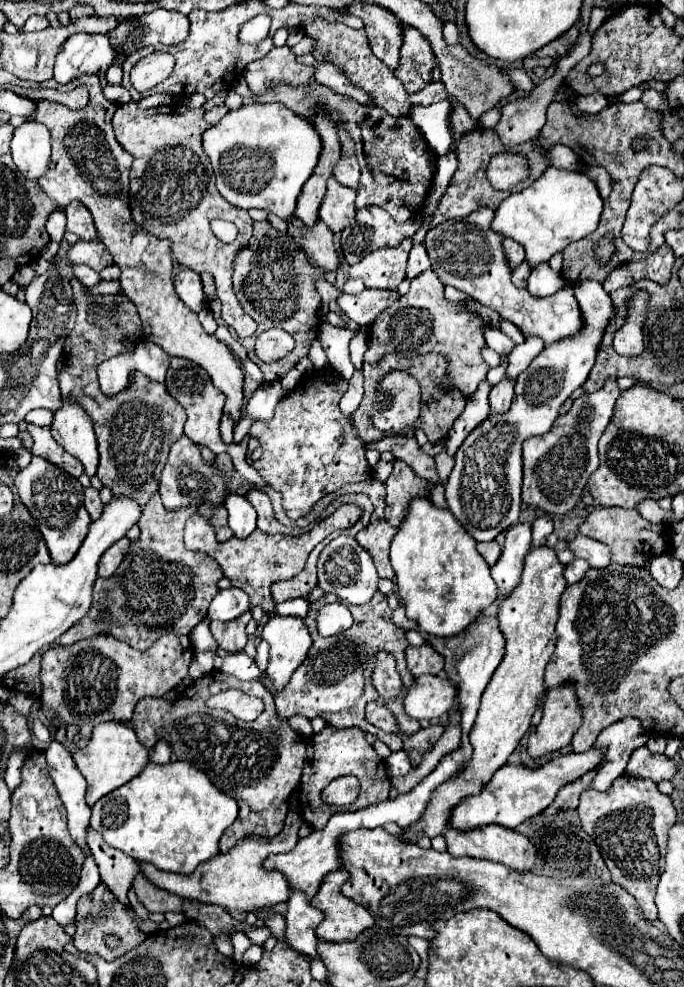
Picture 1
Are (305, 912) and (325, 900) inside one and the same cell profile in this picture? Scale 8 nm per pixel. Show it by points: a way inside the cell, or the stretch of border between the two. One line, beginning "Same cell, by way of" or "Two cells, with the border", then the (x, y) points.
Two cells, with the border (312, 899), (313, 905), (323, 910), (325, 914), (324, 921), (316, 928), (316, 936), (319, 938), (319, 941)

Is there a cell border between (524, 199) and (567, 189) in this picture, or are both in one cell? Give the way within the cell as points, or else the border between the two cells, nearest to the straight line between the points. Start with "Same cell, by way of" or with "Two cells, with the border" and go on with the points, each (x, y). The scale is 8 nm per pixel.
Same cell, by way of (546, 196)

